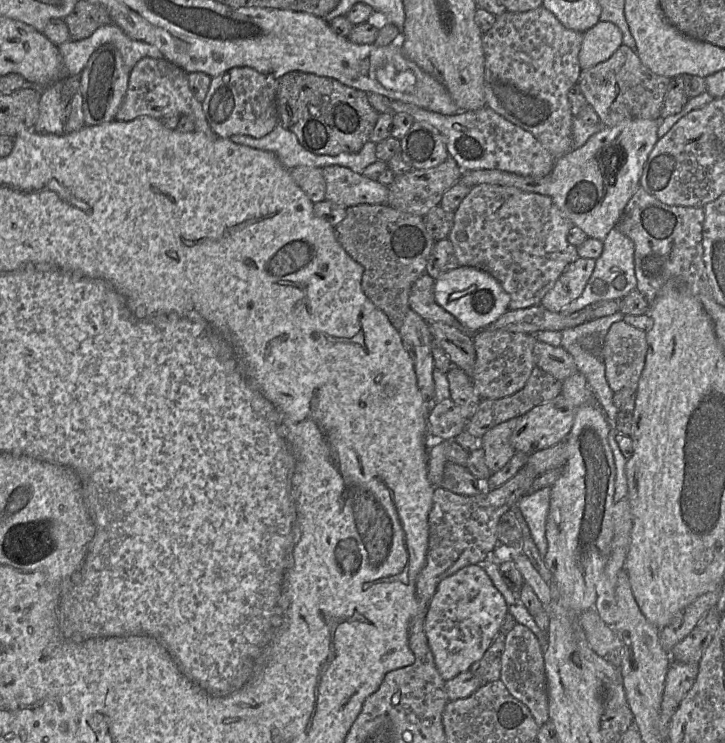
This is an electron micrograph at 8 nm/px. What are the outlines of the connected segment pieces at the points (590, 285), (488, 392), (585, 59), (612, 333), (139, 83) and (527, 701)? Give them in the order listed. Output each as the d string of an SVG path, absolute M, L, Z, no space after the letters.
M614 227L603 240L603 251L595 260L594 271L582 294L561 310L562 315L571 315L593 303L604 300L621 301L631 291L636 290L634 244L631 239Z
M482 329L472 335L476 352L475 365L469 375L480 399L498 399L521 390L537 366L533 353L535 338L529 334Z
M599 21L583 32L583 40L579 52L581 70L595 66L608 60L622 44L622 33L613 23Z
M623 321L613 323L602 338L600 356L614 393L636 390L645 366L647 332Z
M143 58L130 72L128 88L115 120L127 122L143 116L160 119L166 115L189 116L194 122L194 131L214 135L203 113L202 102L190 90L188 73L165 59Z
M516 623L506 634L499 680L503 682L514 698L526 705L539 726L549 721L543 649L541 642L525 625Z

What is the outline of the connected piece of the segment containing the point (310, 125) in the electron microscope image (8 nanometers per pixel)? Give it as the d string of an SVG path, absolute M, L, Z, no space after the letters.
M300 71L278 78L276 107L279 123L294 133L302 146L319 155L359 152L370 141L380 114L369 102L366 92L336 79Z

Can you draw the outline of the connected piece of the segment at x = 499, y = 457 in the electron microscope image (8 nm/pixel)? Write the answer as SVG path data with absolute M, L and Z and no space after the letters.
M512 418L496 425L481 438L484 460L492 473L504 467L516 453L510 437L517 423L518 418Z

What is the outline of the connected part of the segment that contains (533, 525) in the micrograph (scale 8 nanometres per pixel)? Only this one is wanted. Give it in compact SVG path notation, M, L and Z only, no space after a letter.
M544 487L544 488L535 490L529 494L526 494L522 498L520 498L519 501L516 503L530 530L532 539L540 555L543 557L543 559L547 552L547 545L548 545L547 539L546 539L546 520L547 520L547 515L549 510L549 503L550 503L549 487Z

